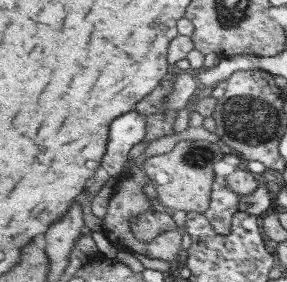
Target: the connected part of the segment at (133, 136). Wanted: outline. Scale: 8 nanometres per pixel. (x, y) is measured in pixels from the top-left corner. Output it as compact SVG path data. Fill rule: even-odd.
M134 109L127 114L123 114L121 118L117 118L111 124L111 136L109 137L109 145L107 145L107 154L103 157L102 164L102 168L110 176L119 176L125 172L129 150L135 144L145 142L147 138L147 123L149 123L147 114Z

